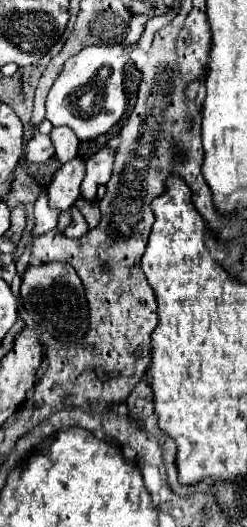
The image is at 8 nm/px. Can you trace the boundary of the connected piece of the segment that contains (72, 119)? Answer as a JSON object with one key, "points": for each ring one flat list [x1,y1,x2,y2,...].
{"points":[[87,46,77,56,71,56,55,80,47,96,47,120,53,126,71,128,79,140,93,140,113,124,125,112,125,92,123,92,123,66,131,46]]}

